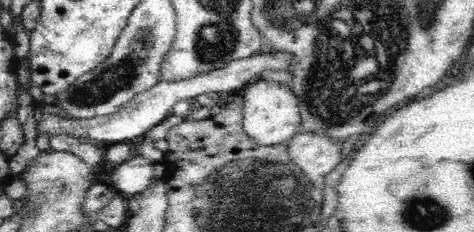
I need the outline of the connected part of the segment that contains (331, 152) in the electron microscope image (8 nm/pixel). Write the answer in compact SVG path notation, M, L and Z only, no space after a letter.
M299 133L288 143L289 157L313 184L312 196L318 204L323 201L322 190L327 175L343 159L341 149L342 143L335 143L329 135Z

